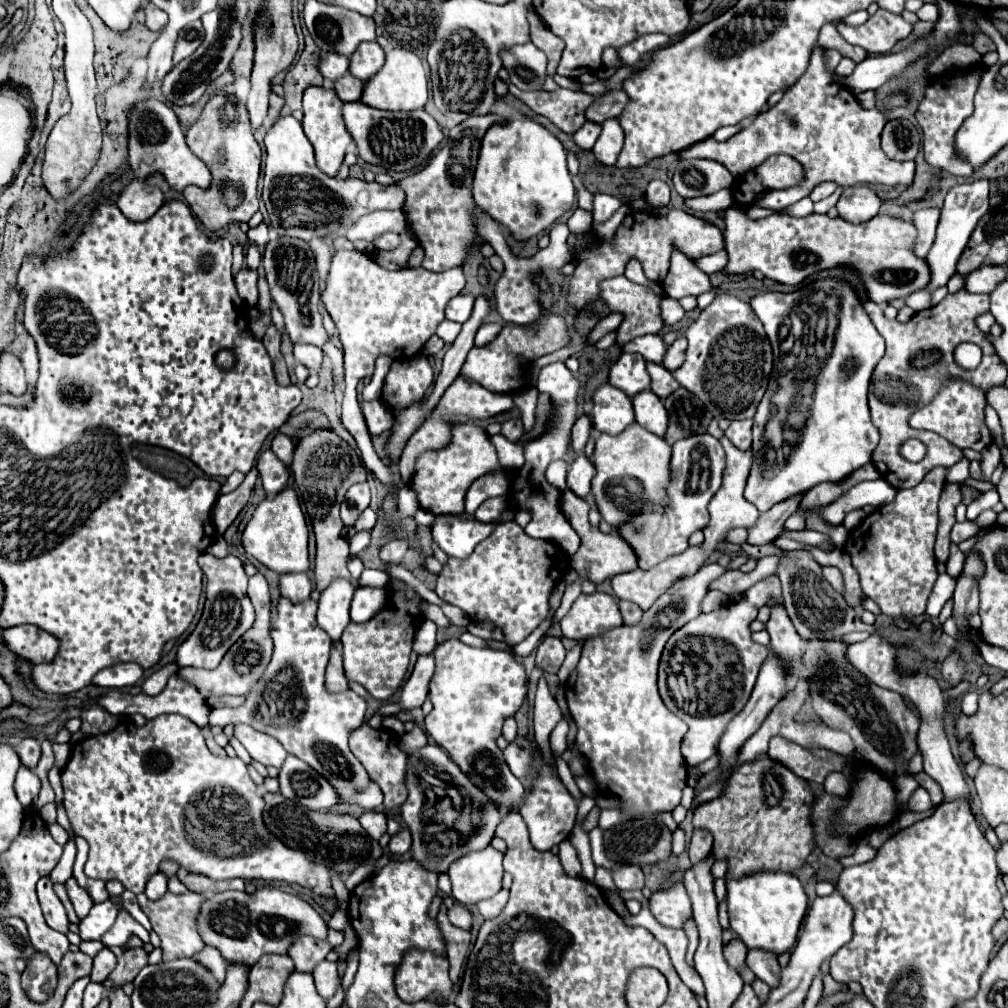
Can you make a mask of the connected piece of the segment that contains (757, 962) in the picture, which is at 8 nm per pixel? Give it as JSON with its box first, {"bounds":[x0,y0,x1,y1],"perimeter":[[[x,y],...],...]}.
{"bounds":[746,950,780,988],"perimeter":[[[748,950],[746,966],[748,966],[760,980],[764,980],[770,988],[776,988],[776,986],[778,986],[778,982],[780,982],[780,966],[778,966],[776,956],[772,956],[772,952]]]}

